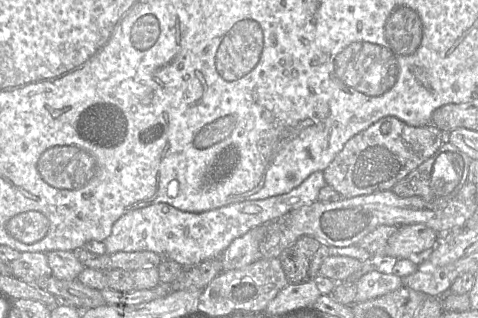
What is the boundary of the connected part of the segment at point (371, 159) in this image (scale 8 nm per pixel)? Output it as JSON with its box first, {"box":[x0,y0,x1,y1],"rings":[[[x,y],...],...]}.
{"box":[323,116,447,198],"rings":[[[386,116],[349,139],[323,171],[326,184],[342,198],[391,190],[447,141],[447,133],[433,124],[411,126],[394,116]]]}

